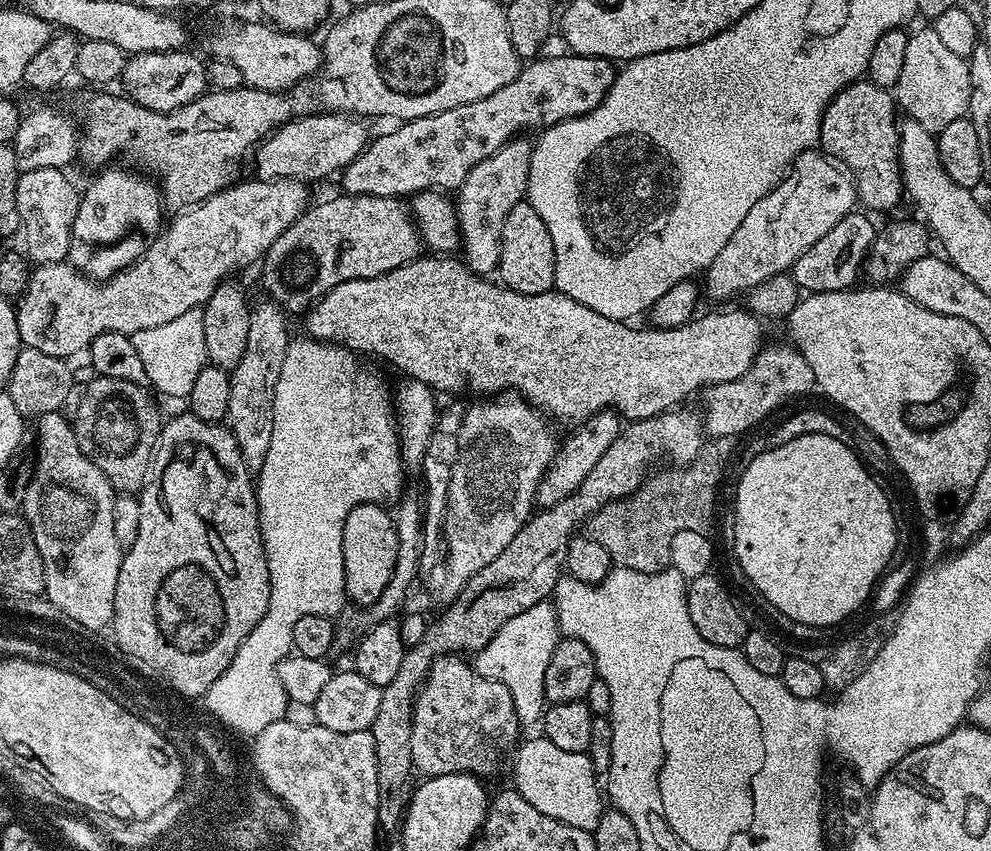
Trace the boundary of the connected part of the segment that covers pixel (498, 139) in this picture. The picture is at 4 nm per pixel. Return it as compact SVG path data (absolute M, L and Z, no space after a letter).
M545 55L525 63L514 82L494 90L488 98L397 123L393 132L384 132L377 140L369 139L362 154L343 168L343 191L350 196L411 198L418 192L456 190L482 158L494 154L517 134L527 133L527 128L543 130L594 110L616 81L613 61L597 56L563 55Z

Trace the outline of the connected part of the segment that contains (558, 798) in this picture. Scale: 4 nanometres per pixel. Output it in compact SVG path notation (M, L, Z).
M547 738L539 739L525 739L515 749L516 761L512 764L512 780L516 783L513 784L514 790L522 794L522 798L526 798L530 806L534 806L534 810L542 810L546 818L554 818L578 830L595 833L600 816L606 810L606 804L602 799L601 785L600 788L596 785L598 773L594 770L590 758L583 752L558 750L558 746L554 746L554 742Z

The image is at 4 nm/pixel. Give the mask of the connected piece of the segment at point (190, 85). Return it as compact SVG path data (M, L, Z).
M188 51L138 52L129 55L124 62L122 77L123 91L128 99L141 104L146 110L173 112L203 96L209 87L208 76L204 72L205 61Z

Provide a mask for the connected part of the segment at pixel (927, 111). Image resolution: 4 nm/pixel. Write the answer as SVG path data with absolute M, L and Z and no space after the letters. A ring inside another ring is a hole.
M924 26L909 35L906 42L906 59L902 75L894 89L894 99L899 111L907 119L926 126L938 134L950 122L963 120L968 115L970 102L970 70L967 59L952 53L938 38L935 27Z

